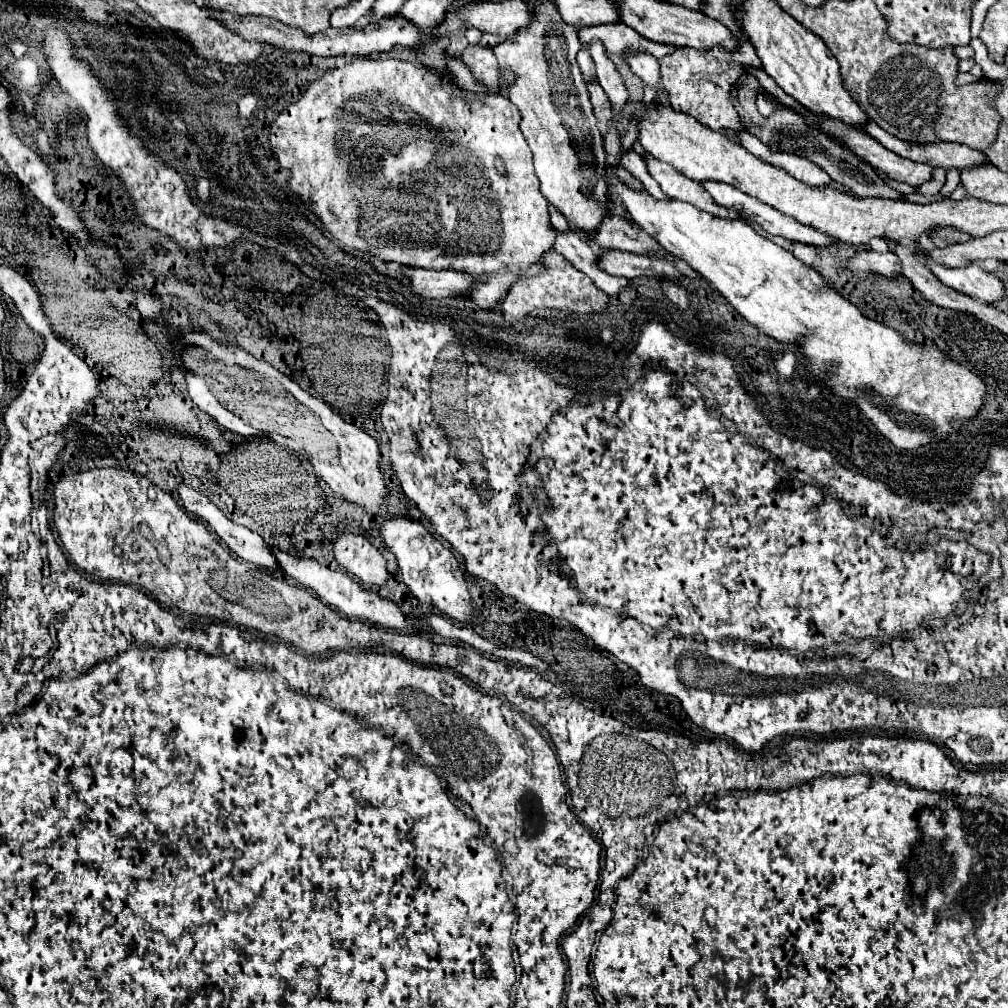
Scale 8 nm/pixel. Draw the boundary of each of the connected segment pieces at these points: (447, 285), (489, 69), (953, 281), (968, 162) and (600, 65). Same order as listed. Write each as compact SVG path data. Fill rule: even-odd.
M401 267L401 275L411 281L411 289L425 299L445 299L455 295L467 295L473 279L455 271L429 271Z
M469 45L461 59L465 59L469 63L469 67L473 67L475 75L481 75L481 79L485 79L487 83L497 83L497 59L493 55L491 47L481 47L481 45Z
M927 261L927 267L935 273L935 277L963 293L963 295L969 295L969 297L977 297L985 303L997 303L1005 297L1005 287L1001 283L1001 279L985 269L981 269L977 263L965 267L965 269L949 269L949 267L941 267L937 263L929 263Z
M869 121L869 135L873 139L877 139L883 147L887 147L889 151L907 157L911 161L919 161L919 163L927 163L931 167L941 167L941 169L971 169L971 167L979 167L983 163L989 163L987 155L981 151L975 151L971 147L965 147L961 143L931 143L931 145L911 145L911 143L901 143L899 139L893 139L887 131L883 131L881 127L873 125Z
M595 41L589 45L589 51L591 51L591 57L595 61L595 67L597 67L597 79L599 79L599 85L603 87L603 91L607 93L609 101L617 107L617 115L623 111L625 103L627 103L627 89L623 85L623 79L621 75L617 73L615 69L615 63L605 55L605 47L601 41Z

